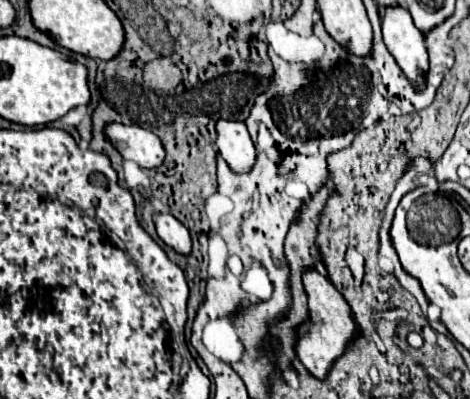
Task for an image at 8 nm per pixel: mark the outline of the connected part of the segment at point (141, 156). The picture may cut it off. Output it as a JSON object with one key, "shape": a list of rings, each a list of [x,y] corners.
{"shape":[[[110,123],[104,131],[124,159],[134,161],[144,169],[156,169],[164,163],[164,145],[160,137],[156,137],[152,131],[146,131],[138,125],[120,123]]]}

